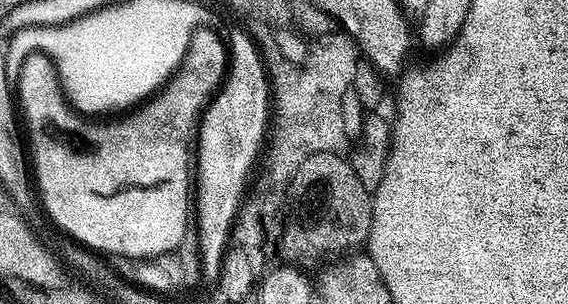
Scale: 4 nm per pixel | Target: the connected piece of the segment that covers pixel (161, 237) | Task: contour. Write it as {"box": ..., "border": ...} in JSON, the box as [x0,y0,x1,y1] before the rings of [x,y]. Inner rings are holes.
{"box":[21,29,231,260],"border":[[[203,29],[193,36],[189,49],[185,52],[181,64],[176,72],[165,81],[163,87],[152,98],[144,101],[136,110],[122,115],[120,118],[109,118],[106,124],[97,118],[90,118],[87,122],[76,121],[71,114],[71,106],[63,100],[54,81],[55,70],[50,64],[37,62],[36,65],[27,67],[21,72],[21,96],[25,96],[25,112],[29,112],[25,130],[29,134],[29,151],[31,153],[31,172],[35,177],[35,188],[41,191],[41,200],[45,203],[45,212],[62,228],[62,233],[69,237],[72,232],[77,232],[76,243],[84,245],[97,254],[113,252],[114,257],[125,257],[133,260],[148,260],[150,257],[163,255],[165,252],[177,250],[183,242],[184,232],[191,221],[191,157],[195,152],[195,141],[199,136],[199,121],[209,106],[209,101],[217,95],[229,67],[231,56],[227,51],[227,44],[217,31]]]}

